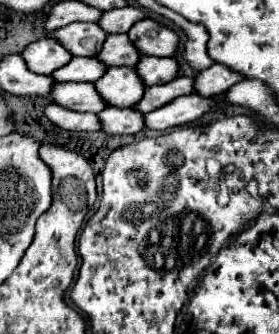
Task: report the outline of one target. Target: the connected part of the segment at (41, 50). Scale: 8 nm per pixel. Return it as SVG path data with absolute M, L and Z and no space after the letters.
M43 38L29 44L29 48L23 52L23 58L33 72L53 74L55 70L63 68L73 58L73 54L69 54L69 50L63 48L55 38Z

